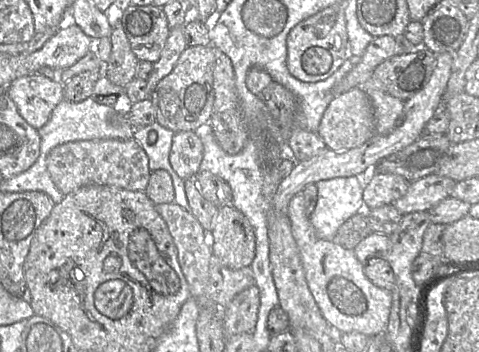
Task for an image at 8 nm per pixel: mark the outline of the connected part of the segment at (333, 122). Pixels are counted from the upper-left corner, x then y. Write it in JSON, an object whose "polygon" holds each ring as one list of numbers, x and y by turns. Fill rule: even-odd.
{"polygon":[[357,87,335,97,325,110,316,132,327,148,345,151,359,147,375,134,375,119,369,97]]}

